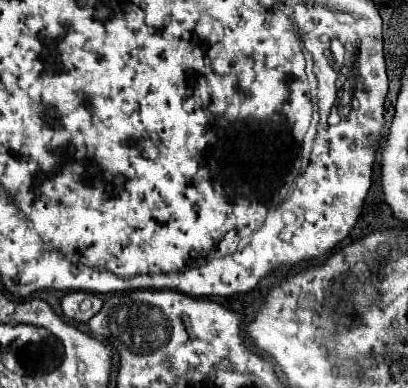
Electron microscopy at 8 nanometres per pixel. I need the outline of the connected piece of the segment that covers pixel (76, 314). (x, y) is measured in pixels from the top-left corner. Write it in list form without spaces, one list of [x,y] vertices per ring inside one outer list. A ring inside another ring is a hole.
[[[71,291],[71,293],[67,293],[67,295],[61,299],[61,311],[63,311],[63,315],[65,315],[67,319],[73,319],[73,321],[89,321],[89,319],[101,309],[101,305],[103,305],[103,301],[101,301],[97,295],[85,293],[85,291]],[[83,299],[91,299],[93,307],[91,307],[89,311],[81,311],[81,309],[79,309],[79,303],[81,303]]]

